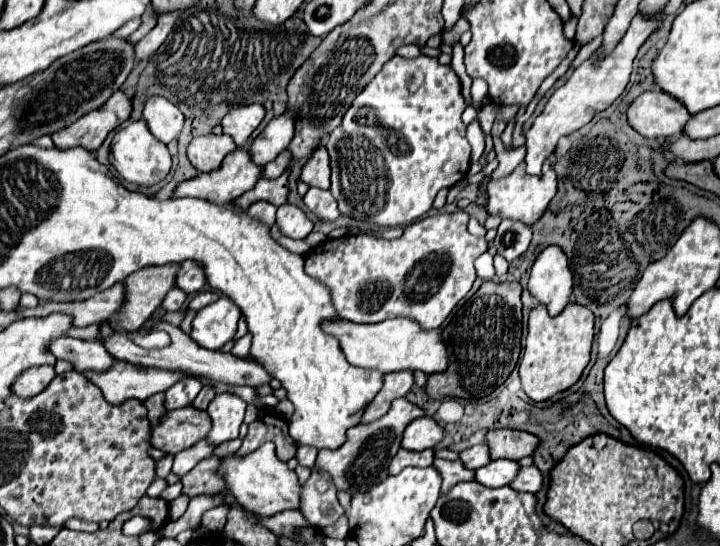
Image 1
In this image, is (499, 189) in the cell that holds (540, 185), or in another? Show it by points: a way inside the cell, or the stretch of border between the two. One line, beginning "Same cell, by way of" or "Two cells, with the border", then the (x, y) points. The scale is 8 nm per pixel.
Same cell, by way of (508, 194)

